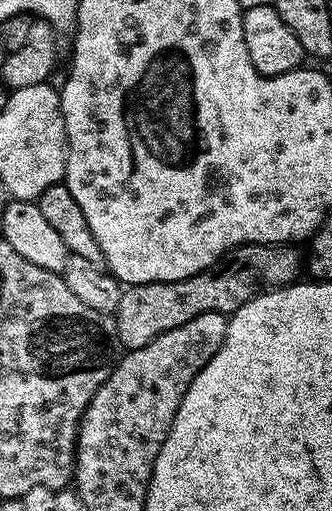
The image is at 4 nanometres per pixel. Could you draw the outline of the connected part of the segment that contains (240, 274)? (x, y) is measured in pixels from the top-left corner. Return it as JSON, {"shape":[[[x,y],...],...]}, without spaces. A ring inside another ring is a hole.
{"shape":[[[246,243],[224,255],[208,271],[197,273],[176,283],[137,283],[124,290],[113,316],[119,342],[127,351],[136,351],[161,333],[201,317],[201,313],[221,313],[230,316],[250,299],[256,299],[265,291],[289,287],[300,278],[299,270],[305,267],[305,259],[295,245],[277,243]]]}

